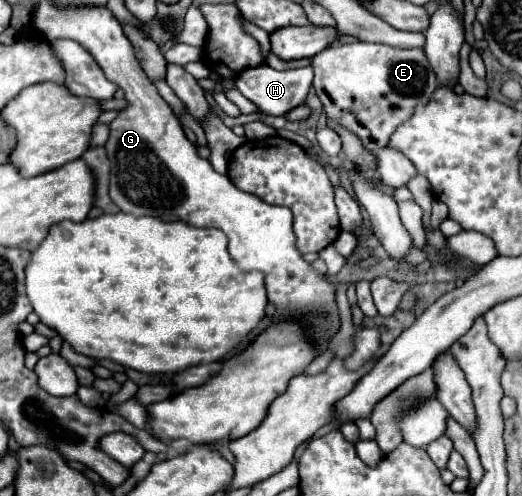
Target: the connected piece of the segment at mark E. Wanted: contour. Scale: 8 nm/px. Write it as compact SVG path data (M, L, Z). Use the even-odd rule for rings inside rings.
M352 42L352 44L338 44L330 46L324 52L316 54L312 58L312 68L314 68L314 88L318 98L324 104L326 116L338 120L342 126L352 130L364 144L366 150L380 150L388 144L388 138L392 132L406 122L412 116L414 106L420 102L428 102L430 94L436 90L438 82L434 78L434 70L426 60L426 54L422 50L396 50L386 44L370 44L370 42Z

